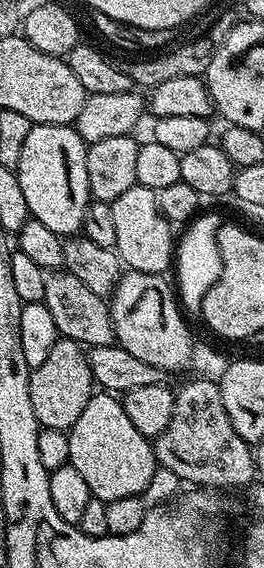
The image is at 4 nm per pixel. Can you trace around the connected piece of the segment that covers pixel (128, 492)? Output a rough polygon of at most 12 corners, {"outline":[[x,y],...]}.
{"outline":[[95,391],[68,429],[91,497],[142,496],[153,443]]}

